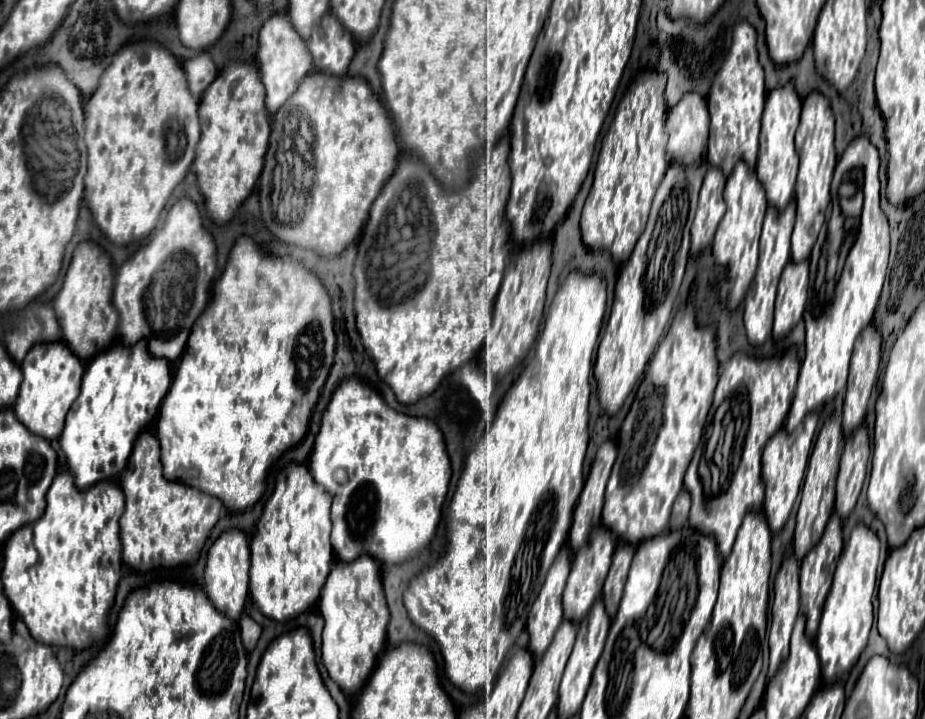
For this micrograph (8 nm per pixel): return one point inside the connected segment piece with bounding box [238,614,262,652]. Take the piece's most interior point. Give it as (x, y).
(251, 631)

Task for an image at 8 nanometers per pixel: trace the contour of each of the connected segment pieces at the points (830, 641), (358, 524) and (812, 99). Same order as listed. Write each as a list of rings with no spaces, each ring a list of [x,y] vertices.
[[[856,524],[856,528],[850,532],[848,542],[844,544],[844,550],[840,554],[832,588],[826,596],[818,634],[816,634],[816,650],[820,656],[820,668],[822,678],[826,684],[832,684],[846,676],[852,666],[856,664],[860,652],[864,650],[868,642],[868,634],[872,628],[872,596],[876,588],[876,566],[878,566],[878,552],[880,542],[872,528],[866,524]]]
[[[348,378],[348,380],[340,382],[340,386],[334,390],[334,394],[332,394],[332,398],[330,398],[326,410],[324,410],[324,416],[322,416],[322,422],[320,422],[320,432],[318,432],[316,442],[314,442],[314,450],[312,450],[312,456],[310,456],[310,472],[312,472],[314,480],[318,484],[322,484],[332,494],[332,542],[334,542],[336,556],[344,562],[352,562],[354,558],[358,558],[362,554],[370,554],[378,562],[382,562],[384,566],[404,562],[404,560],[416,556],[422,548],[426,548],[430,544],[430,540],[434,538],[434,532],[436,532],[436,526],[440,522],[442,504],[444,504],[450,474],[452,474],[450,472],[450,460],[448,460],[448,454],[446,454],[446,448],[444,448],[444,438],[442,438],[442,432],[438,430],[438,426],[434,426],[434,422],[430,422],[428,418],[408,416],[408,414],[396,412],[394,408],[390,408],[386,404],[386,400],[372,386],[368,386],[360,378]]]
[[[812,90],[802,102],[800,126],[796,132],[796,148],[800,154],[800,172],[796,180],[796,224],[792,232],[792,260],[802,262],[810,256],[810,250],[816,242],[820,226],[824,222],[824,212],[830,202],[830,180],[836,166],[836,150],[834,150],[834,114],[830,110],[828,98],[816,90]]]

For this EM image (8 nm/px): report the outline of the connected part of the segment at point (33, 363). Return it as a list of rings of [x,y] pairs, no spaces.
[[[38,342],[34,344],[22,362],[22,386],[14,402],[18,420],[32,432],[46,440],[54,440],[64,430],[66,412],[80,394],[80,380],[84,374],[82,360],[62,342]]]

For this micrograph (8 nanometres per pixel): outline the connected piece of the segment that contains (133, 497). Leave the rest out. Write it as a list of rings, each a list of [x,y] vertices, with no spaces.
[[[142,432],[134,442],[120,484],[126,496],[126,508],[120,518],[124,562],[136,570],[194,562],[218,522],[222,502],[198,488],[166,480],[162,474],[160,444],[152,432]]]

